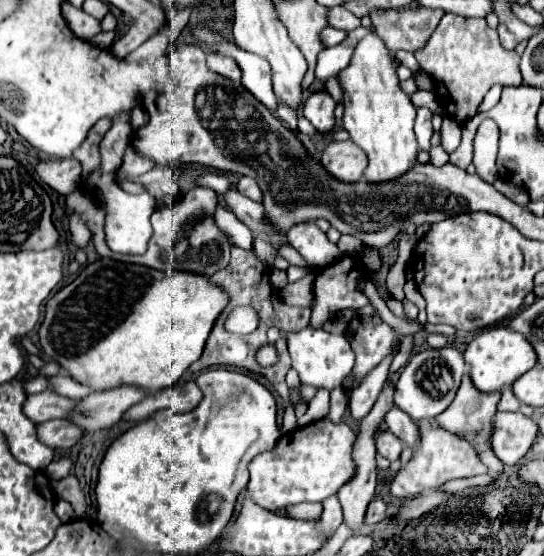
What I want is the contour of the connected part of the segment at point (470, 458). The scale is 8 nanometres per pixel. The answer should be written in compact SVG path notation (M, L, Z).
M433 420L419 422L421 428L421 442L417 450L413 452L413 460L405 466L405 470L399 470L391 478L391 494L397 498L411 498L421 494L427 488L437 488L453 478L469 478L477 474L485 474L487 468L481 464L477 454L473 452L473 446L459 436L453 436L451 432L445 432L443 428L435 428Z

